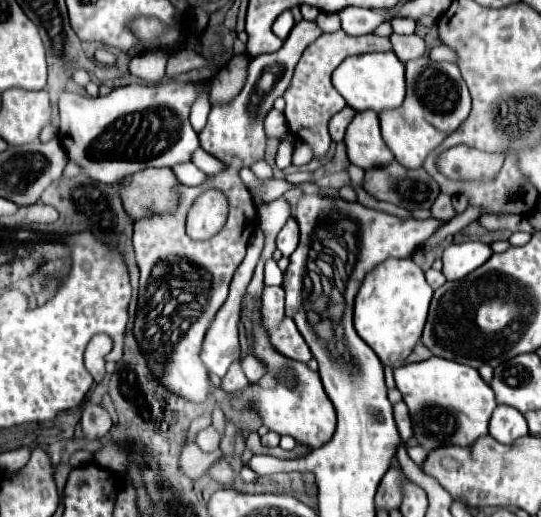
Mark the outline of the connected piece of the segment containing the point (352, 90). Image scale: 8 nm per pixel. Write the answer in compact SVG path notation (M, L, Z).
M393 52L351 56L335 68L333 86L345 98L347 106L357 112L373 110L379 114L383 110L393 110L405 100L405 64Z

